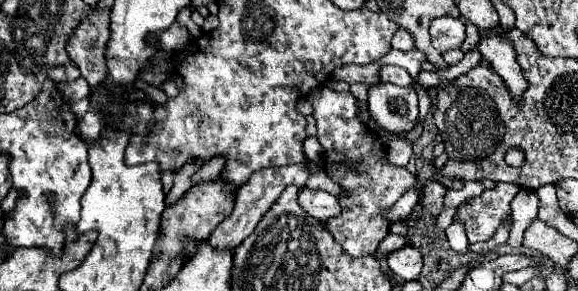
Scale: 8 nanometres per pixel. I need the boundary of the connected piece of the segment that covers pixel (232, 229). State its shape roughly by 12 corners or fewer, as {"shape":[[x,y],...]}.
{"shape":[[307,165],[251,175],[233,213],[207,245],[235,249],[287,185],[303,187]]}

